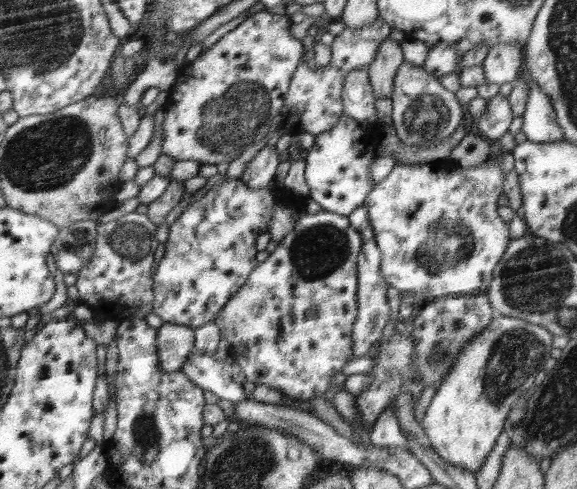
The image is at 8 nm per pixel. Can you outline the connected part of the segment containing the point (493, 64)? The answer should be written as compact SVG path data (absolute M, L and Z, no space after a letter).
M501 43L488 50L482 62L486 82L489 84L513 83L522 65L522 46L519 43Z

